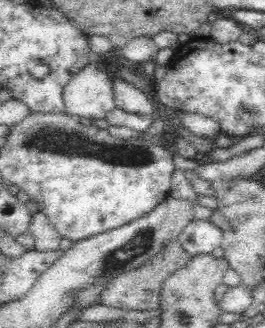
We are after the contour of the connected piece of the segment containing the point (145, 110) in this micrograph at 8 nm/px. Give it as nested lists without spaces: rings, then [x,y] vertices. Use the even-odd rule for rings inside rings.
[[[114,78],[114,100],[118,109],[122,109],[131,115],[148,117],[156,113],[154,100],[148,99],[140,89],[124,82],[122,78]]]

